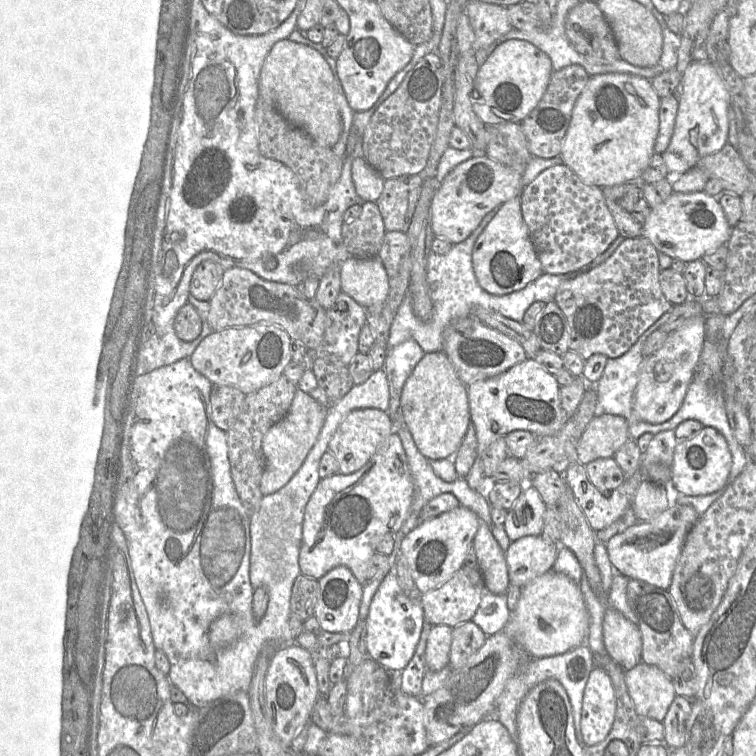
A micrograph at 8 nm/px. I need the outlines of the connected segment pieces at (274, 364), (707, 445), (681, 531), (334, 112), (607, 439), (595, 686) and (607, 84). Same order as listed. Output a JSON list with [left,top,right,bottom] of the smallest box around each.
[[188,324,292,395],[671,426,732,496],[605,506,699,590],[259,39,353,148],[577,414,628,465],[581,667,616,745],[561,73,660,188]]

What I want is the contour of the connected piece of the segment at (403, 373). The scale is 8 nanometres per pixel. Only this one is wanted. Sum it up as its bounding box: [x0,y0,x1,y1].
[382,340,425,422]

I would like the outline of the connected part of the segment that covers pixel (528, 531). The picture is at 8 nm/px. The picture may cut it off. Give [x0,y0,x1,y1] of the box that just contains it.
[503,487,547,542]

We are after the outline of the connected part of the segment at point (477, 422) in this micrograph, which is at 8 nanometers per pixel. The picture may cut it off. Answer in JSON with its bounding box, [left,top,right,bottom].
[466,359,568,491]

